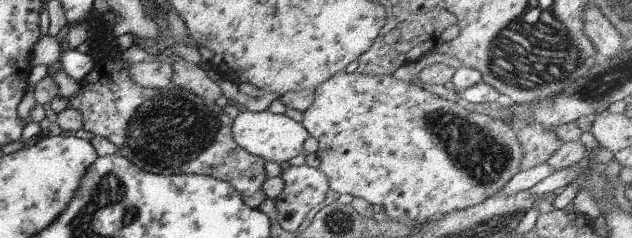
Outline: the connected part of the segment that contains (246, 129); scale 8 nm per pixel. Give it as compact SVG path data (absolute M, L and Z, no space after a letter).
M241 109L235 117L232 126L233 140L252 155L260 156L266 161L281 164L303 153L303 145L309 137L302 123L297 123L284 114L273 114L268 109L263 112L253 112Z

